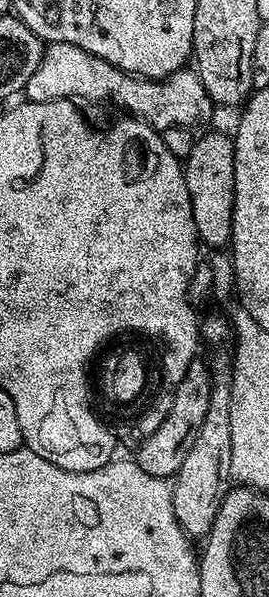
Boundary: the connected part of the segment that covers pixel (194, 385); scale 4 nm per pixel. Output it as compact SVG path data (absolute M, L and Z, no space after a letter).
M192 360L188 369L182 370L179 386L171 393L169 415L161 422L161 427L153 431L153 435L142 438L138 442L139 457L137 463L145 475L174 478L175 472L185 463L185 455L189 455L189 447L193 447L193 439L197 439L197 431L201 431L201 423L205 420L205 411L209 411L209 395L211 394L211 370L206 360Z

